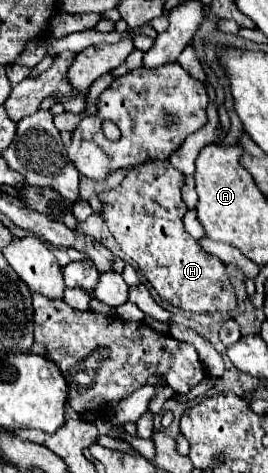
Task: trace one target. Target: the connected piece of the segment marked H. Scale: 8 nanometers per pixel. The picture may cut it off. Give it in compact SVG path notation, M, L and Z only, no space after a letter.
M147 161L135 165L119 187L99 195L105 207L101 217L123 253L137 263L139 273L157 289L161 299L193 313L235 309L235 293L225 275L223 263L205 253L183 229L181 219L187 205L179 193L181 185L183 173L171 167L169 161Z

